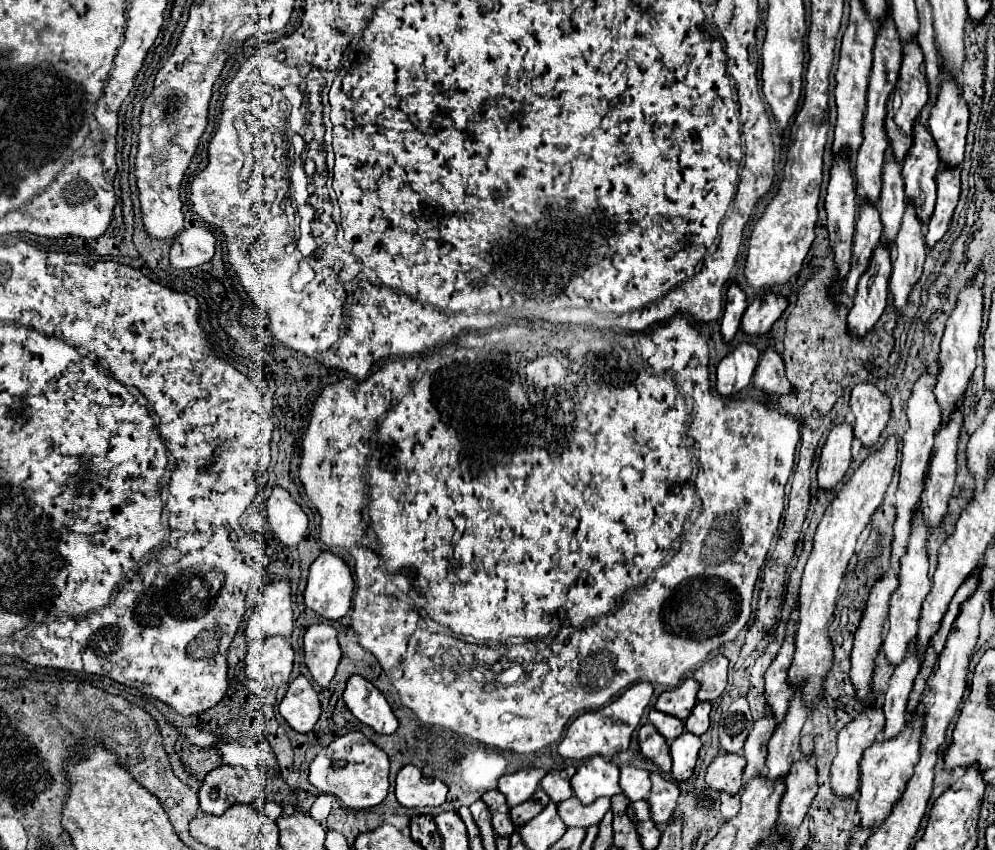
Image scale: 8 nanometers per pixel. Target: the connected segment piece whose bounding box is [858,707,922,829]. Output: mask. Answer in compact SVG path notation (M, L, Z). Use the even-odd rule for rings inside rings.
M922 707L916 709L914 715L908 715L908 723L896 739L880 739L872 743L860 761L860 799L858 799L858 813L860 813L860 825L862 827L878 827L888 813L892 811L892 805L900 799L904 793L904 787L908 779L914 773L914 765L918 763L918 751L920 751L920 737L922 737Z

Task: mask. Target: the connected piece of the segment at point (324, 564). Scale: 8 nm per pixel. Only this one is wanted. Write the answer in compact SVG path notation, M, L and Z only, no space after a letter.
M322 553L312 565L304 589L304 605L328 621L342 619L352 601L352 573L334 553Z

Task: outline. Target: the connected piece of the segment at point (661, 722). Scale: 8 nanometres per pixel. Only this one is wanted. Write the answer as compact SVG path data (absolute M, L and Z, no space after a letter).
M650 709L650 723L668 739L676 739L678 735L684 733L684 721L676 719L674 715L668 715L668 713L660 713L656 709Z

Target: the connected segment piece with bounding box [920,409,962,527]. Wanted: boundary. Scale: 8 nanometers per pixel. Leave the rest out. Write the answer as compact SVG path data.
M956 409L956 411L952 411L952 419L948 419L948 423L940 427L940 431L936 433L936 439L934 439L934 453L930 459L930 467L928 467L928 475L926 475L926 483L924 483L924 493L920 499L920 509L924 513L924 521L930 527L938 527L948 511L948 499L952 495L954 477L956 477L956 445L958 445L960 429L962 429L962 411Z

